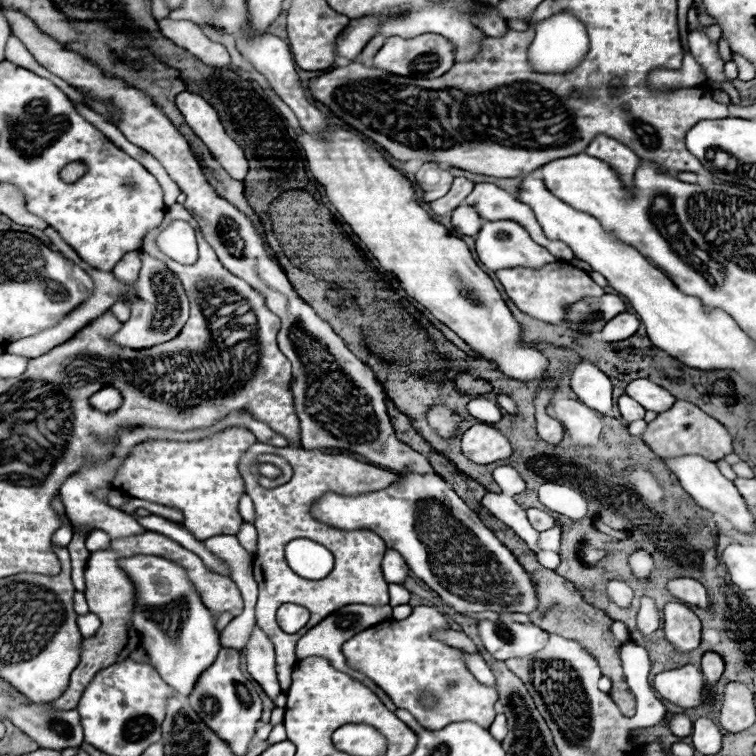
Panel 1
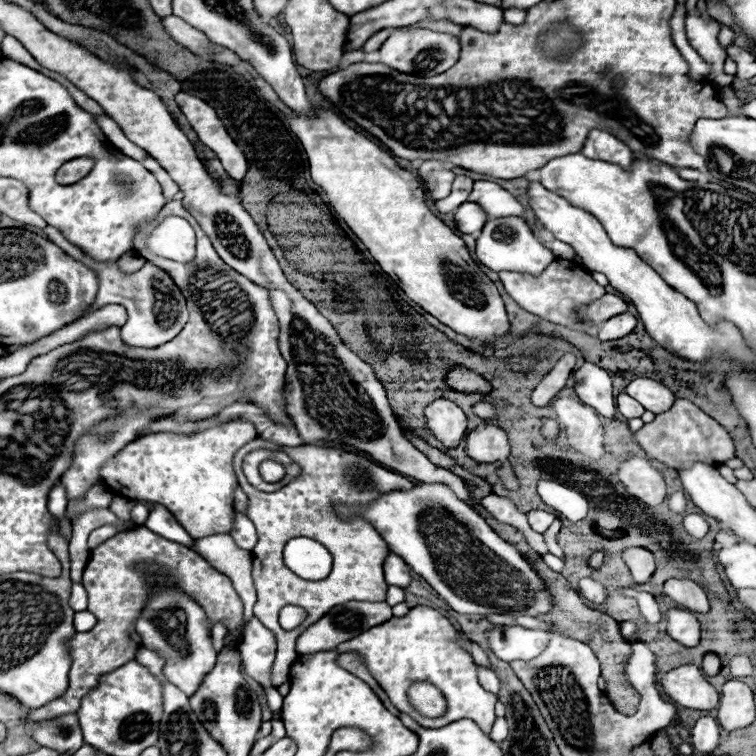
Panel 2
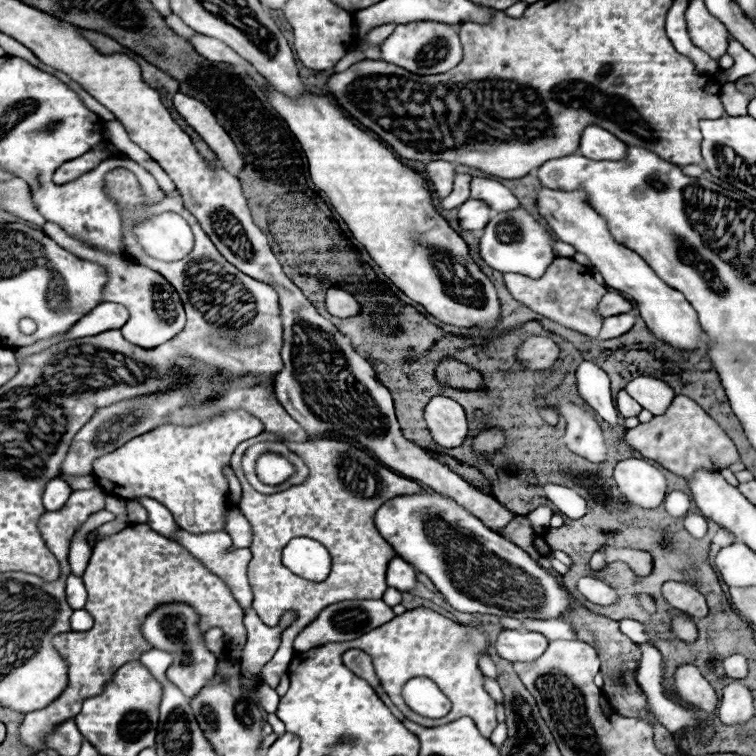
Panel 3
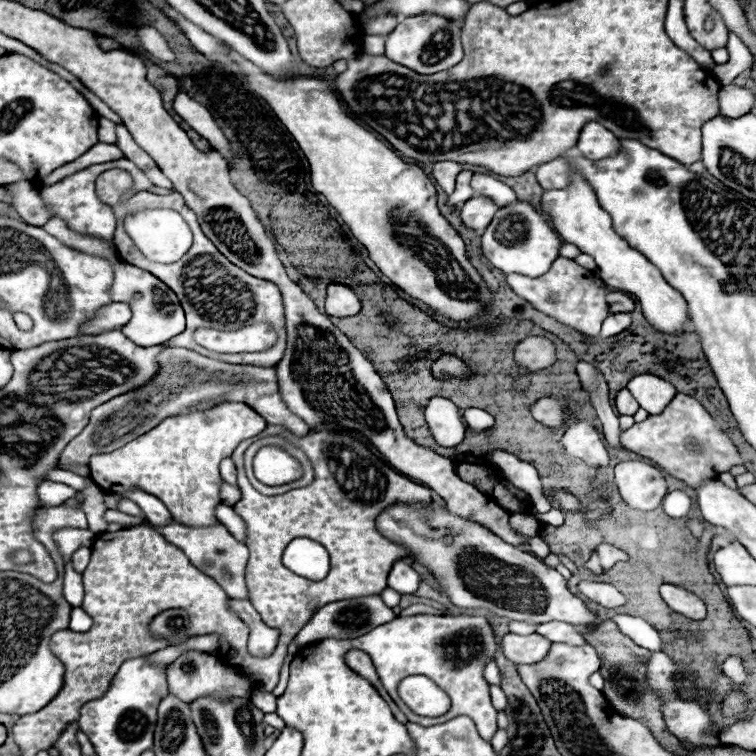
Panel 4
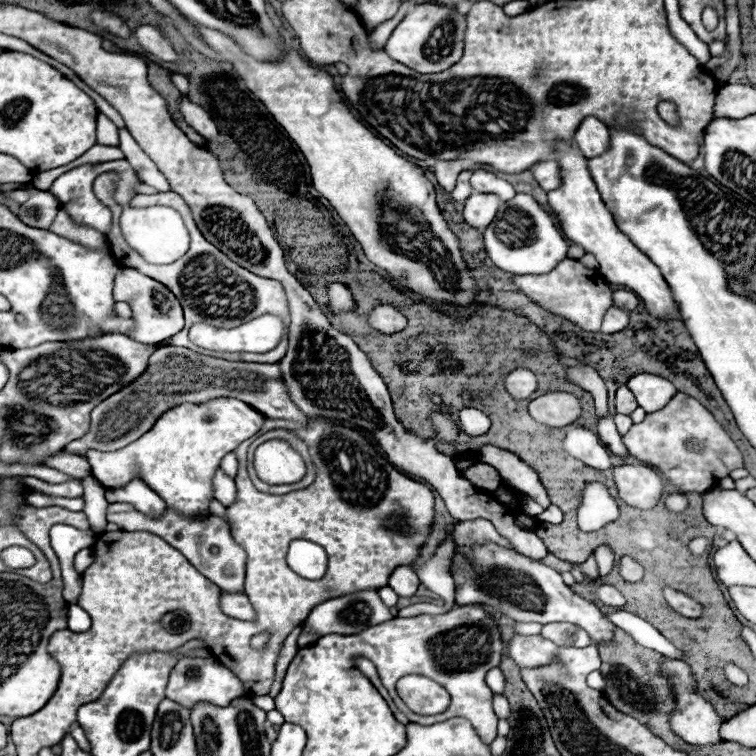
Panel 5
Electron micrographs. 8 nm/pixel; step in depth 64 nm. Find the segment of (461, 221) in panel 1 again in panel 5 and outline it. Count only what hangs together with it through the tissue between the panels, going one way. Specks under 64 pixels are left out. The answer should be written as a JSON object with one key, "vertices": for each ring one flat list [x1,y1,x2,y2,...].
{"vertices":[[474,192,464,206,464,220,466,224,470,224,472,228,478,230,486,230,490,226,490,222,494,220,496,212,498,212,498,196,496,194,486,194,486,192]]}

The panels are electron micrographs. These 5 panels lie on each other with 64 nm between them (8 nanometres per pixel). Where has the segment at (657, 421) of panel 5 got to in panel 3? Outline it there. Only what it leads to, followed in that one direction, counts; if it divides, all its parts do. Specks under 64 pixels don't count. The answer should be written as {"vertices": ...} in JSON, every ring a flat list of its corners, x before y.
{"vertices":[[676,396,662,416,654,416,646,424,638,424,636,428,626,430,626,444,638,450,642,456,656,460,666,470,674,472,682,478,692,478,698,470,720,472,734,462,740,462,734,442,726,436,726,432,688,396]]}

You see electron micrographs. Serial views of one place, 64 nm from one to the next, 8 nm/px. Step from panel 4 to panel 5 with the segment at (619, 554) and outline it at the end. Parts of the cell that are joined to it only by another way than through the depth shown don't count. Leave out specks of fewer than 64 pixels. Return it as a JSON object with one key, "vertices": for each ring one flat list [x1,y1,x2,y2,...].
{"vertices":[[600,546,596,552,594,552,594,558,596,558,596,564,598,564,598,580,608,576,610,570,614,568,614,554,610,548,604,548]]}

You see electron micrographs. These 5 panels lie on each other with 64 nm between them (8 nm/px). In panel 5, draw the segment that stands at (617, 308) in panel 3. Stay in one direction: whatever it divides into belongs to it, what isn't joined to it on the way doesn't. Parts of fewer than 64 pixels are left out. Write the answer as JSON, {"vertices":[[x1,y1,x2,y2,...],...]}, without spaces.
{"vertices":[[616,290,614,292,614,306,624,308,624,310,634,310,638,306,638,296,630,290]]}

